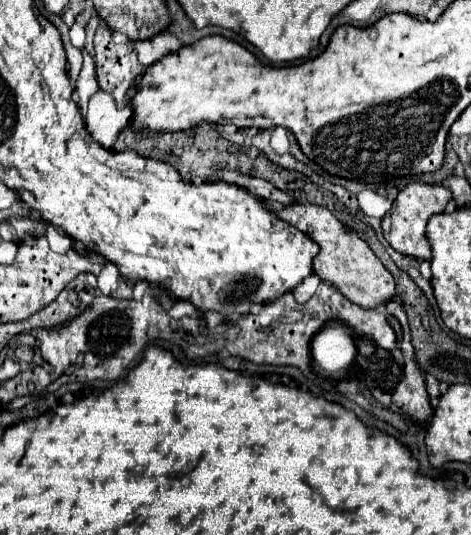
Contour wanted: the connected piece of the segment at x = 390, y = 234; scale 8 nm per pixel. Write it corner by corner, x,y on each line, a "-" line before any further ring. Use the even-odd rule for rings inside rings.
411,182
409,186
405,186
399,192
399,196
393,202
393,208
381,220
385,240
399,254
405,254
405,256
415,258
415,260
429,260
431,258
431,248
429,248
427,238
425,238
425,224
427,224
429,216
435,216
437,212
443,212
449,200
451,200
451,192
445,186

